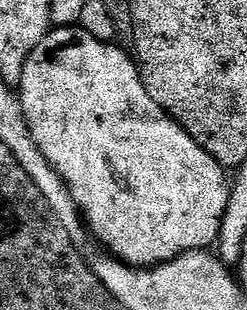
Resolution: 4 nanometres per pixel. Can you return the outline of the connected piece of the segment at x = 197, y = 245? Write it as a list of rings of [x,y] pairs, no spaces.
[[[79,26],[53,28],[45,35],[43,42],[39,42],[39,46],[35,46],[35,50],[31,50],[31,54],[19,74],[19,80],[21,80],[21,88],[19,87],[21,109],[25,115],[27,126],[31,130],[31,138],[35,138],[35,146],[39,146],[43,158],[47,158],[49,165],[61,175],[94,241],[108,255],[116,256],[124,264],[131,264],[135,268],[152,268],[154,264],[165,264],[177,256],[188,252],[209,250],[216,245],[217,236],[221,232],[223,214],[227,210],[231,187],[226,169],[222,168],[219,162],[215,162],[215,158],[211,158],[211,154],[207,154],[207,150],[203,150],[203,146],[199,146],[195,142],[195,138],[191,138],[191,134],[184,132],[161,109],[159,102],[155,102],[155,98],[151,98],[151,94],[147,94],[147,86],[141,81],[141,69],[136,59],[124,47],[95,38],[84,32]]]

